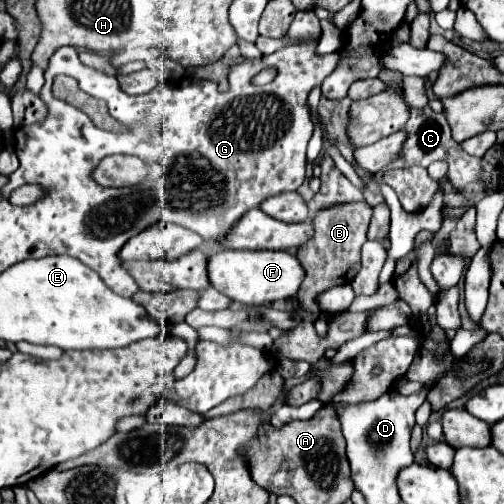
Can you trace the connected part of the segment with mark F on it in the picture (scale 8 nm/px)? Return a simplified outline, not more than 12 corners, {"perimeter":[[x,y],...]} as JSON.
{"perimeter":[[287,251],[209,255],[211,285],[239,303],[293,299],[305,277]]}

